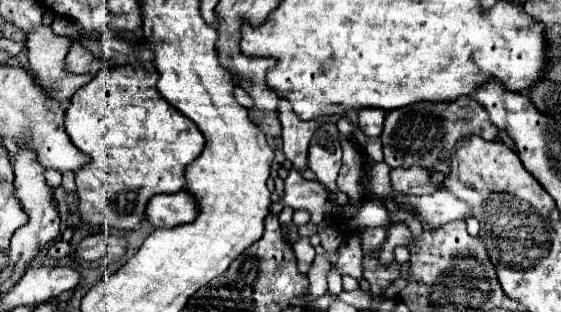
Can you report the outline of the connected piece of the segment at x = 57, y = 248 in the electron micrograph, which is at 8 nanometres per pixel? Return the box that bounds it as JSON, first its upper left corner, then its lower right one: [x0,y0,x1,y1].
[48,242,71,260]

